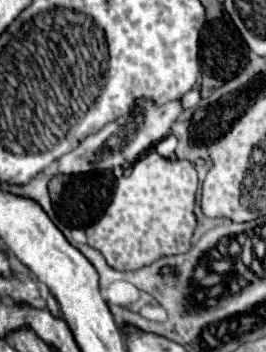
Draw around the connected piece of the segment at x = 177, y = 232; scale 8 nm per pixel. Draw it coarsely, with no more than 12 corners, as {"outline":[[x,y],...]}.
{"outline":[[143,155],[87,245],[117,271],[187,253],[197,171]]}

